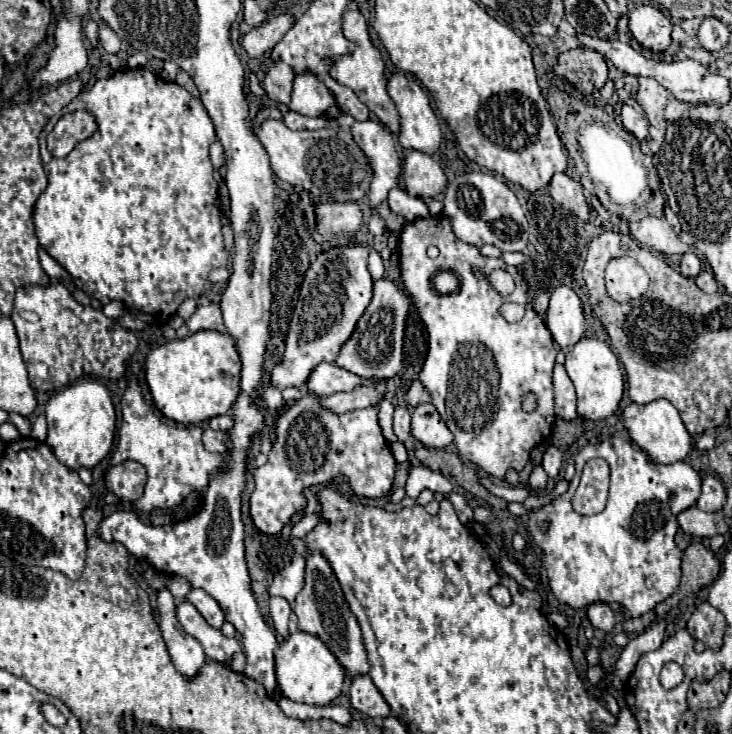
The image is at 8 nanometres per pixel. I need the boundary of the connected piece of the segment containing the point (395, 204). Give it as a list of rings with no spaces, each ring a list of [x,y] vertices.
[[[392,189],[390,191],[390,209],[394,213],[406,217],[408,221],[422,219],[422,217],[430,217],[430,211],[428,211],[426,203],[422,199],[408,197],[406,191],[402,191],[402,189]]]

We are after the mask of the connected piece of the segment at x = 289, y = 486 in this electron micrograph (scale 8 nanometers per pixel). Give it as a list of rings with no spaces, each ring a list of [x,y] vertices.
[[[306,393],[278,417],[274,431],[276,443],[268,453],[268,463],[254,469],[254,491],[250,497],[252,521],[262,533],[280,533],[304,509],[304,491],[312,485],[344,481],[354,495],[366,499],[378,499],[390,493],[396,461],[382,437],[376,407],[334,413],[316,395]]]

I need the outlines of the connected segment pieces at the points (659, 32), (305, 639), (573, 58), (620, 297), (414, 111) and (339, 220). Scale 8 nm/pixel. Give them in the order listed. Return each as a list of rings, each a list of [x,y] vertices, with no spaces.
[[[640,3],[628,13],[628,29],[636,43],[652,53],[664,53],[672,43],[670,19],[648,3]]]
[[[296,631],[276,651],[276,677],[284,697],[308,705],[328,705],[342,693],[346,671],[320,637]]]
[[[578,47],[562,53],[554,65],[554,73],[576,85],[580,91],[602,89],[608,79],[608,67],[604,55],[598,51]]]
[[[630,257],[610,259],[606,267],[606,289],[608,295],[620,303],[640,297],[648,287],[648,275],[640,263]]]
[[[402,73],[392,75],[392,79],[387,82],[388,95],[392,97],[396,111],[400,115],[400,131],[398,131],[398,143],[402,149],[416,149],[416,151],[424,151],[428,155],[436,153],[442,141],[442,131],[438,125],[438,119],[430,107],[428,95],[424,93],[424,89],[420,87],[420,83],[412,77],[406,77]]]
[[[322,203],[316,207],[320,223],[314,231],[316,241],[330,241],[338,235],[356,235],[362,225],[358,203]]]

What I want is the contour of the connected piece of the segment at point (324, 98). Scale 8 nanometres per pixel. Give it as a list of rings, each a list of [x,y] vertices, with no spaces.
[[[296,75],[294,87],[292,87],[292,101],[290,111],[296,111],[300,115],[316,117],[322,115],[330,105],[334,105],[334,95],[316,79],[316,75]]]

